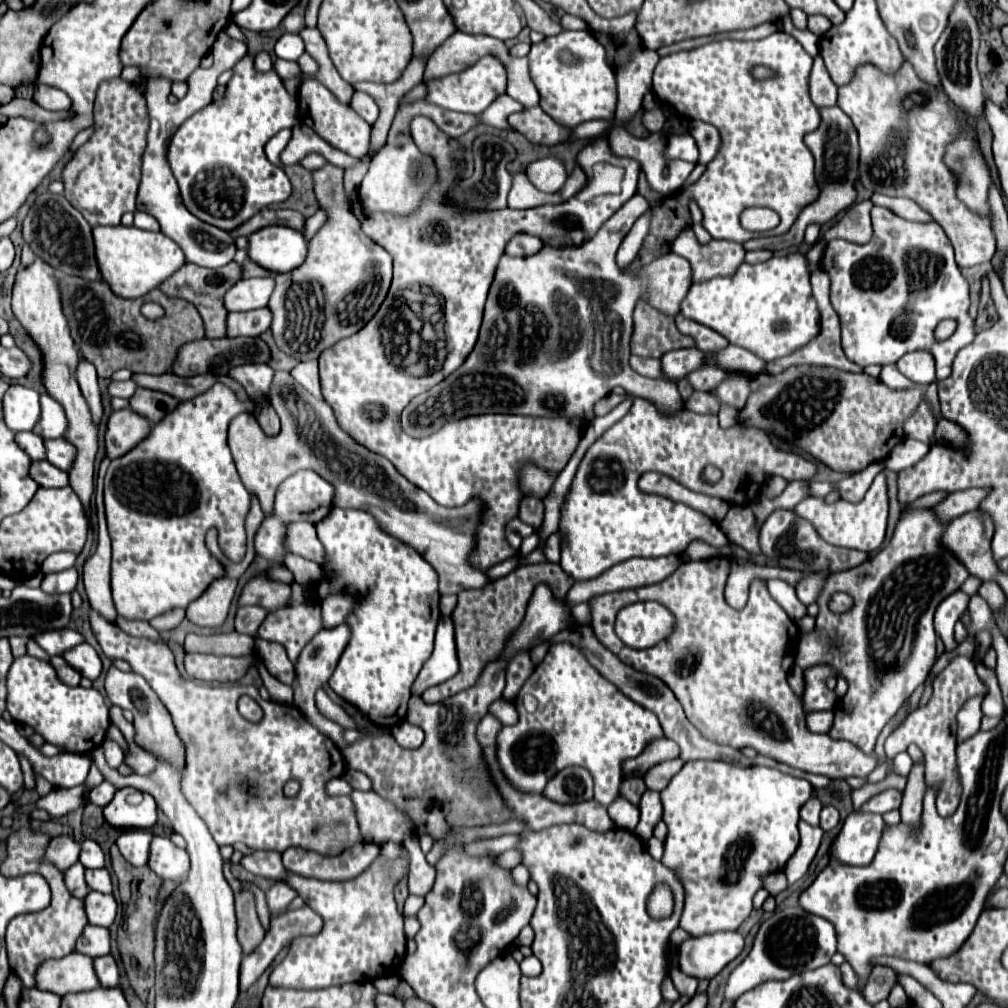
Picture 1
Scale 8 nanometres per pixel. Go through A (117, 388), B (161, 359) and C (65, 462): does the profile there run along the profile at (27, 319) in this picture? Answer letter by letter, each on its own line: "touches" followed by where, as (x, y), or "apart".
A: apart
B: touches (67, 319)
C: touches (76, 450)

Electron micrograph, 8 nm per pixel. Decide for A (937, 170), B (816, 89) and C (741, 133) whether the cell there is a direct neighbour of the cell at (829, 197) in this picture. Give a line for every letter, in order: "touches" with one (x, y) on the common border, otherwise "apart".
A: touches (857, 135)
B: touches (827, 107)
C: touches (814, 180)

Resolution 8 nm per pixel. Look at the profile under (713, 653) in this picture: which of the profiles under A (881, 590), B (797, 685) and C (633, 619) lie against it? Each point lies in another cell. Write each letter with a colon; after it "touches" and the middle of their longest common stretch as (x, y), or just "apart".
A: touches (850, 741)
B: touches (790, 685)
C: touches (656, 643)

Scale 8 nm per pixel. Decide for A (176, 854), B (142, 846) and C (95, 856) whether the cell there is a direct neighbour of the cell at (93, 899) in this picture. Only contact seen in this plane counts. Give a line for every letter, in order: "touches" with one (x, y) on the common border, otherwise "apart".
A: apart
B: apart
C: apart

